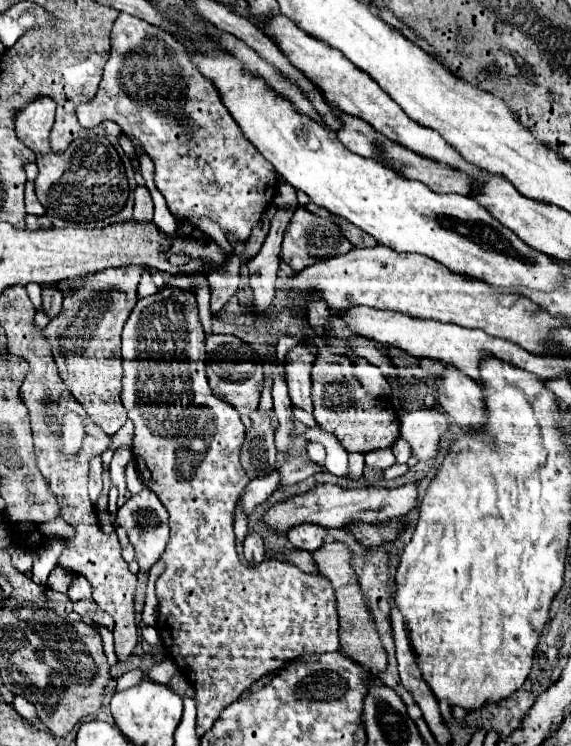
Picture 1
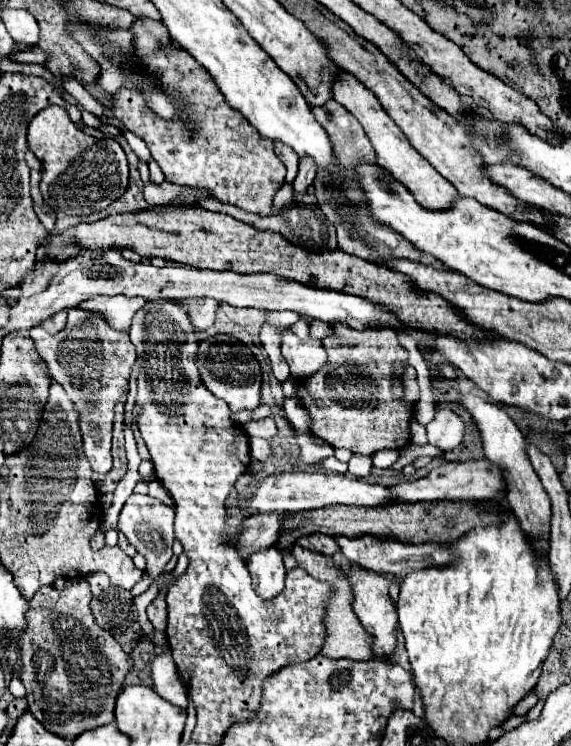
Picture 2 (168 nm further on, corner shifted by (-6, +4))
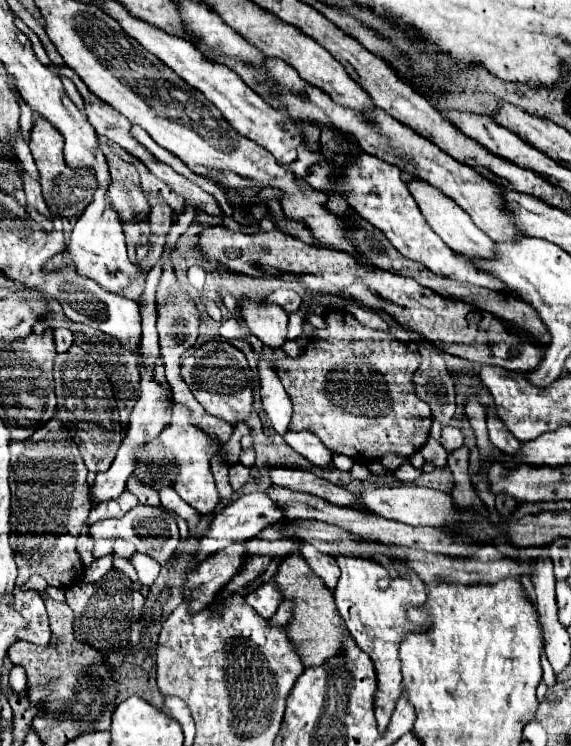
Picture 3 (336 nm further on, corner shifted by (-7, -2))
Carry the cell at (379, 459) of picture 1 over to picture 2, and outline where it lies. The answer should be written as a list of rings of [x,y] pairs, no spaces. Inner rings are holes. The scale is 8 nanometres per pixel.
[[[380,450],[372,454],[372,462],[378,468],[390,468],[398,460],[398,450]]]

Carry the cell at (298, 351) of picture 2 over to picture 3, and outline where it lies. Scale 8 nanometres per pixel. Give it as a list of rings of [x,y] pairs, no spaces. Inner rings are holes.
[[[245,298],[241,316],[245,318],[251,334],[255,334],[265,346],[283,348],[283,344],[287,342],[287,314],[279,306]]]

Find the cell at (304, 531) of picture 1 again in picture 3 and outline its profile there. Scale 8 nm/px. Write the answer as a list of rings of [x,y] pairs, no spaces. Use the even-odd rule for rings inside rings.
[[[303,544],[301,546],[301,554],[307,560],[307,564],[311,566],[311,570],[323,578],[323,582],[333,590],[337,580],[339,580],[339,566],[337,560],[333,556],[327,554],[319,554],[311,544]]]

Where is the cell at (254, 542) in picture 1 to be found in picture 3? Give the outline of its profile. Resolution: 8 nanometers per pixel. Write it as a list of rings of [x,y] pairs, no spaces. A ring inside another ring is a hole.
[[[265,582],[261,584],[259,588],[255,588],[251,594],[245,596],[247,604],[251,604],[261,616],[273,616],[283,600],[283,592],[279,590],[277,584],[271,584],[271,582]]]

